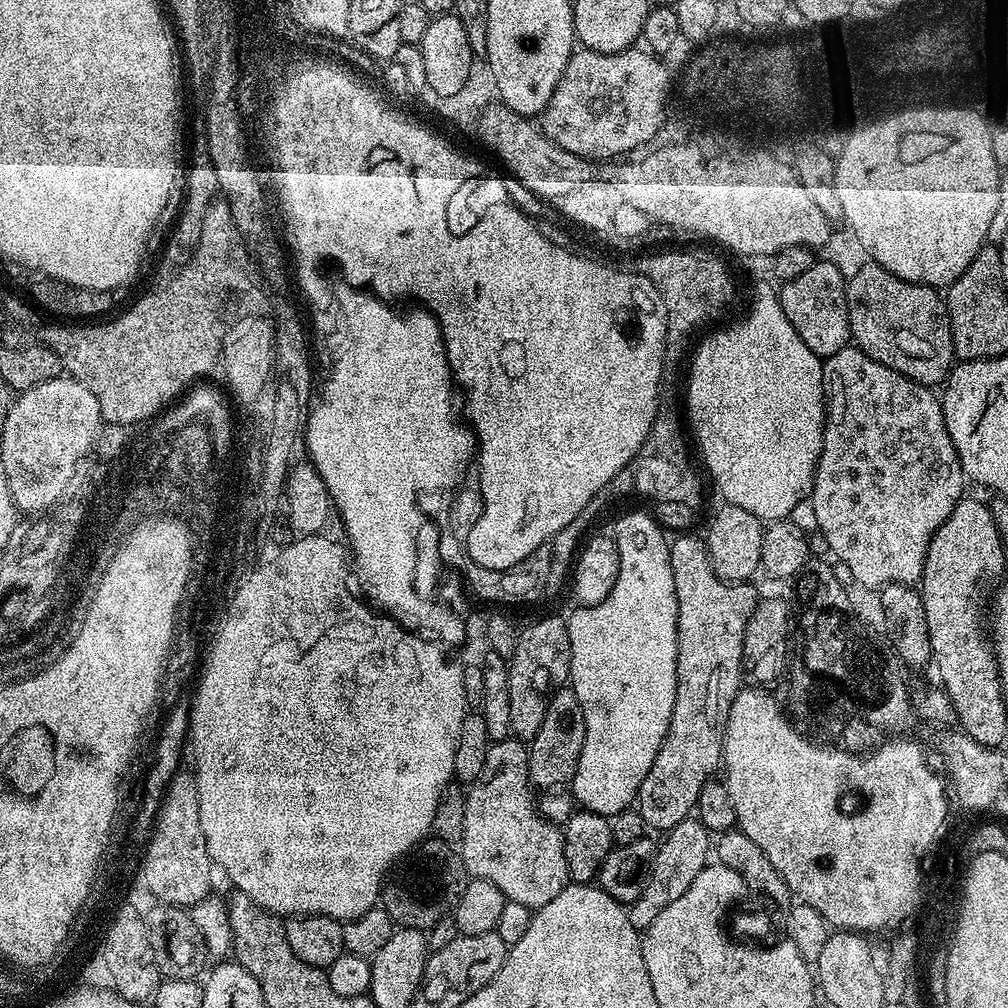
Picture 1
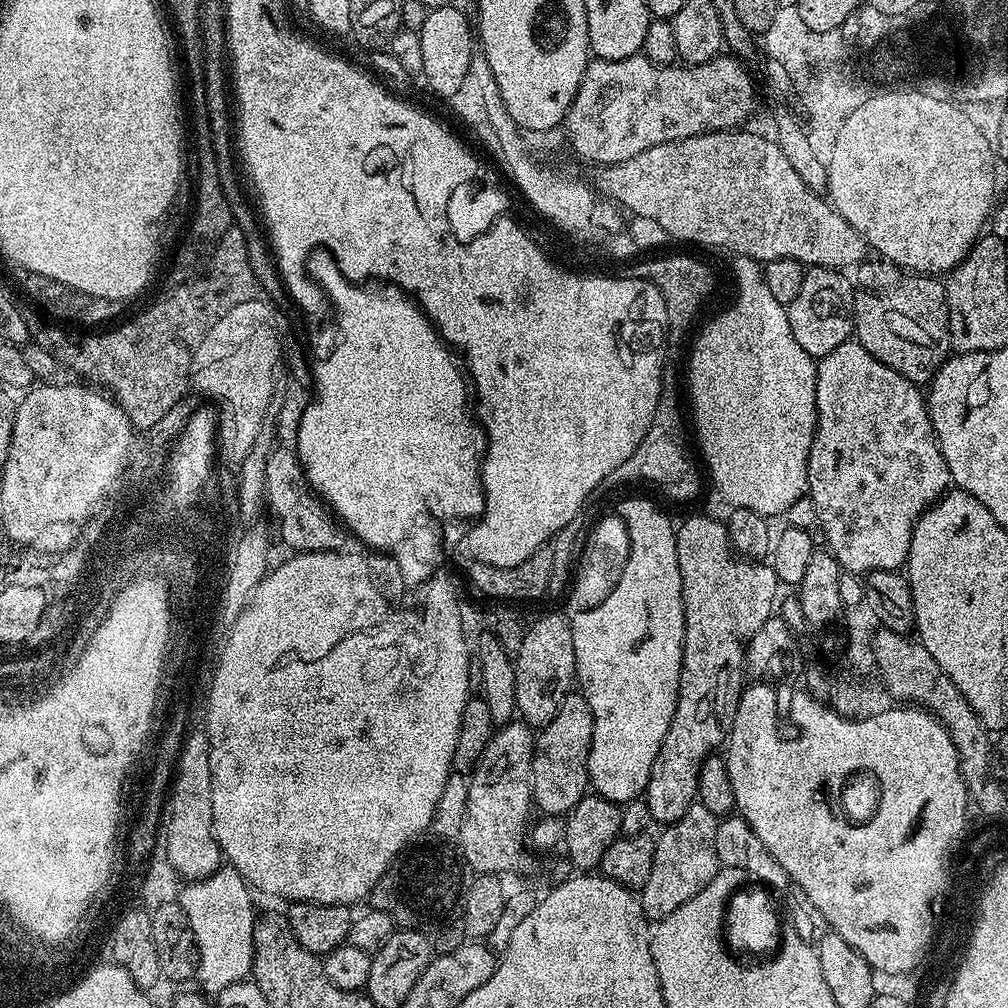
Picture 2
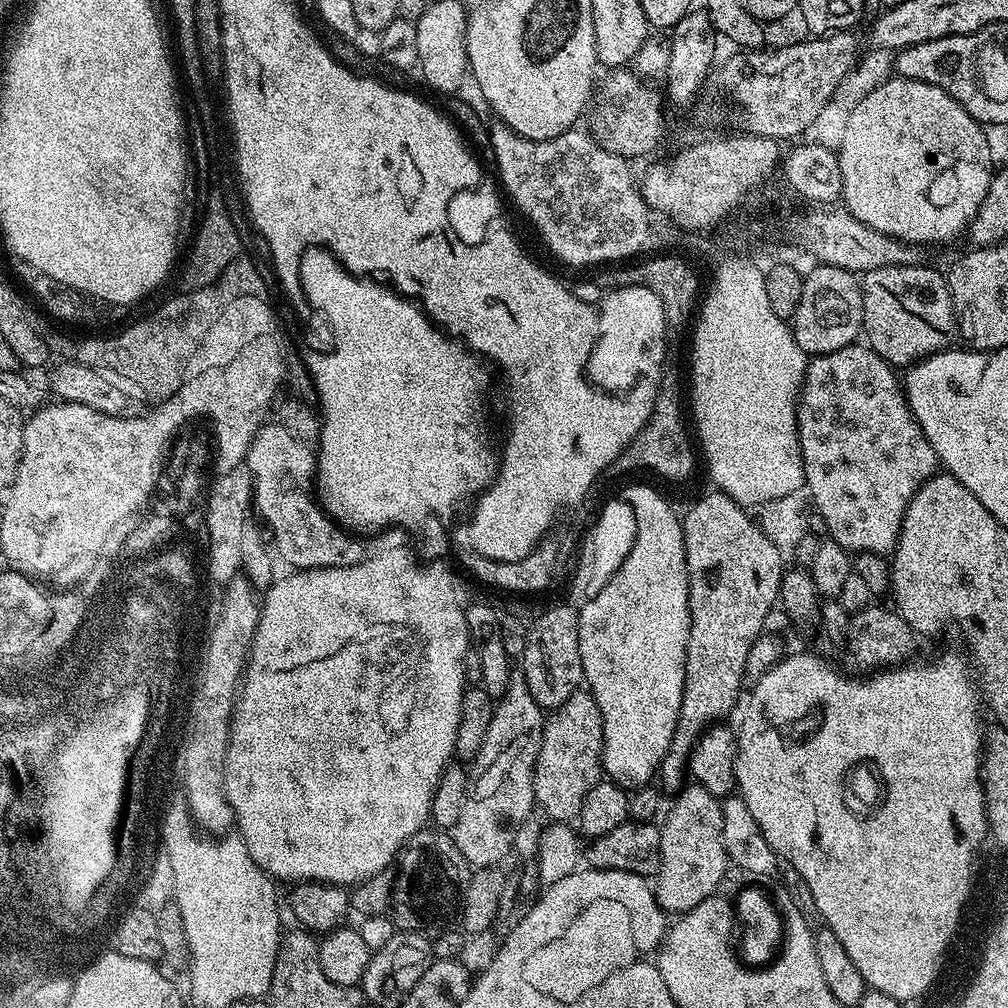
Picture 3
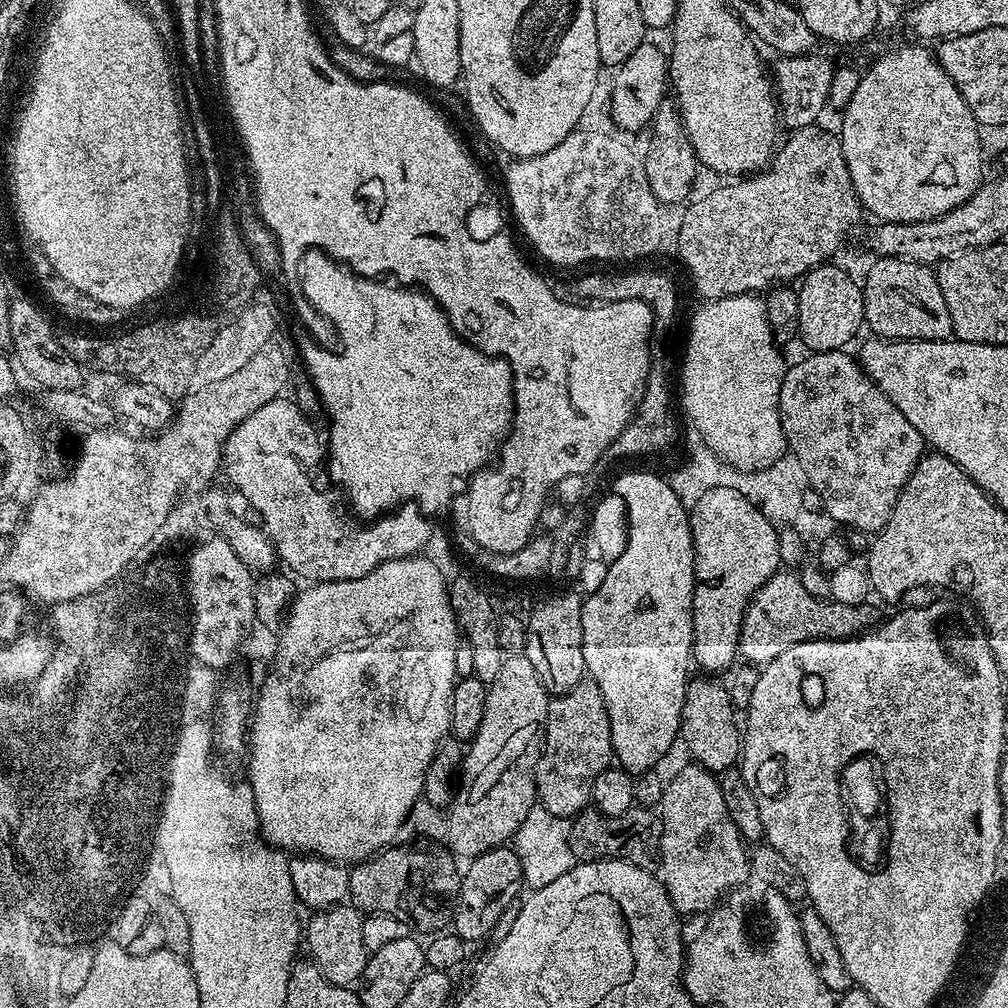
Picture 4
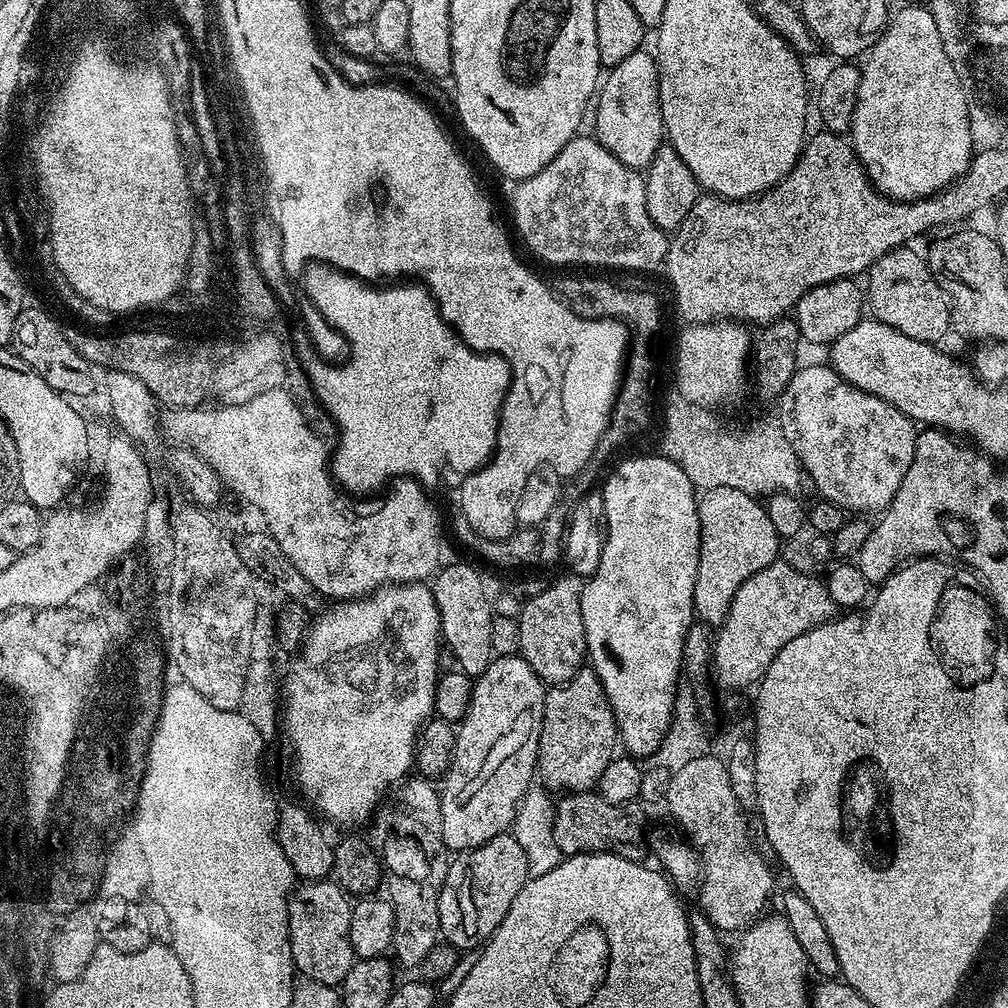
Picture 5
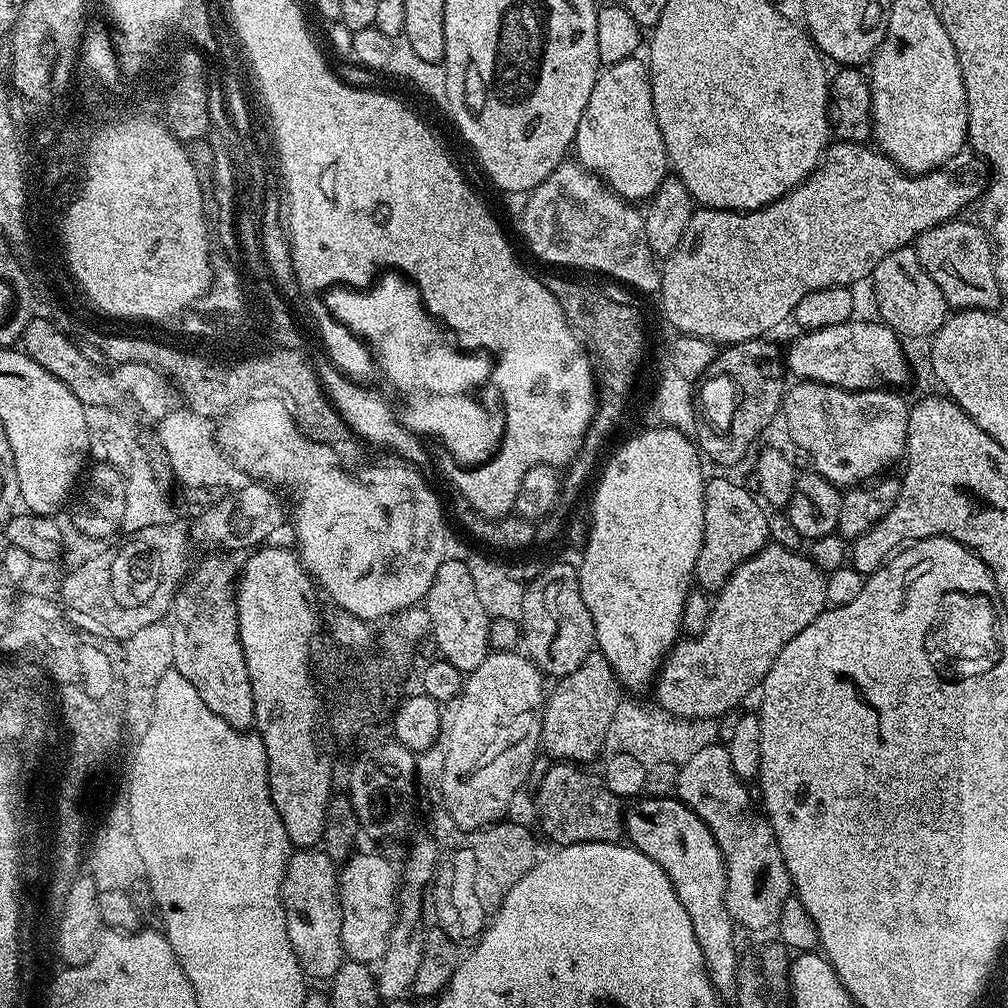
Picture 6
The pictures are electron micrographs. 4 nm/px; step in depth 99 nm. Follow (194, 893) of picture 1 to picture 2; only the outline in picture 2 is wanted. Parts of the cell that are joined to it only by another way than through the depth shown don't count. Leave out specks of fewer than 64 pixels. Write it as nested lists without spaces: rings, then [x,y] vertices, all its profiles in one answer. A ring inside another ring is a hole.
[[[196,730],[191,734],[193,736],[188,736],[179,749],[166,799],[168,851],[171,857],[168,863],[185,881],[204,880],[222,867],[222,853],[212,833],[212,771],[208,734],[204,730]]]

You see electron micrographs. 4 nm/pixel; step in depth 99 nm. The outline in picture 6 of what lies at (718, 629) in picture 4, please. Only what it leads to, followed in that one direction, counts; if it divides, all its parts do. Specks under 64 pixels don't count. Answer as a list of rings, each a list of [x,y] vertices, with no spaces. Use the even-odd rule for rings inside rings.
[[[716,476],[704,486],[704,533],[702,550],[696,563],[695,583],[712,594],[724,587],[742,562],[756,556],[769,543],[767,514],[761,501],[752,497],[740,484]]]

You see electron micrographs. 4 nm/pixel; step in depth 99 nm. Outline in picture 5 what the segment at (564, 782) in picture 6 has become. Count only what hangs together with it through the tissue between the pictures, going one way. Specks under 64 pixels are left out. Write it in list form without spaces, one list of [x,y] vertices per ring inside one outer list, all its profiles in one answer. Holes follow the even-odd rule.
[[[599,791],[591,792],[569,792],[561,795],[555,801],[555,810],[553,820],[553,830],[555,841],[564,858],[569,856],[580,856],[583,852],[609,852],[615,856],[621,856],[627,860],[645,859],[644,855],[649,855],[650,840],[648,844],[648,836],[644,833],[644,816],[636,809],[635,803],[615,804],[614,802],[606,802],[606,798],[602,798]]]

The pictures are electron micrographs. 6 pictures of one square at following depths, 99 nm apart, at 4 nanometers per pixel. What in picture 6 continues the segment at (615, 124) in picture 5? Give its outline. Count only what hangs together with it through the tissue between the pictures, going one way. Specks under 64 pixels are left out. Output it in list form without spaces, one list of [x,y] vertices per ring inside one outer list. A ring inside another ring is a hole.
[[[643,59],[607,65],[596,77],[590,102],[586,102],[582,122],[578,122],[574,156],[587,172],[599,176],[612,191],[629,202],[647,201],[670,175],[668,151],[654,114],[652,77]]]

